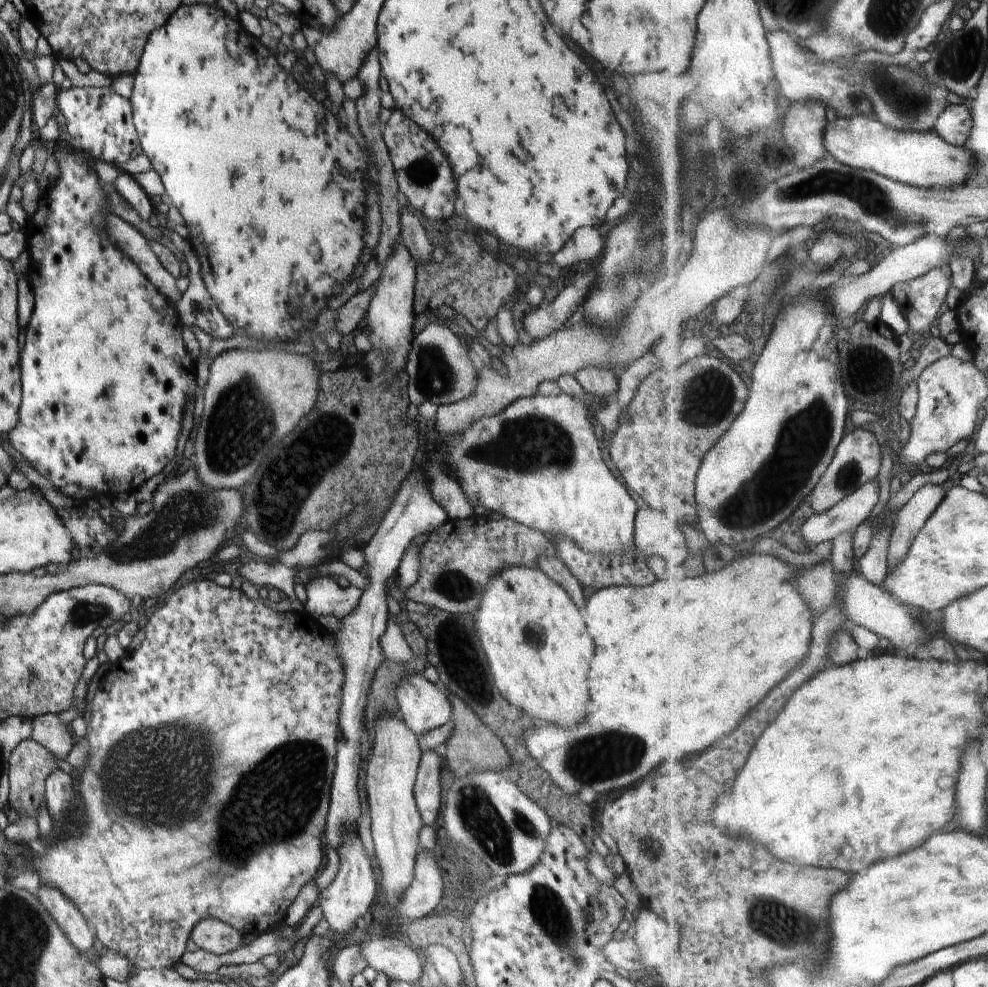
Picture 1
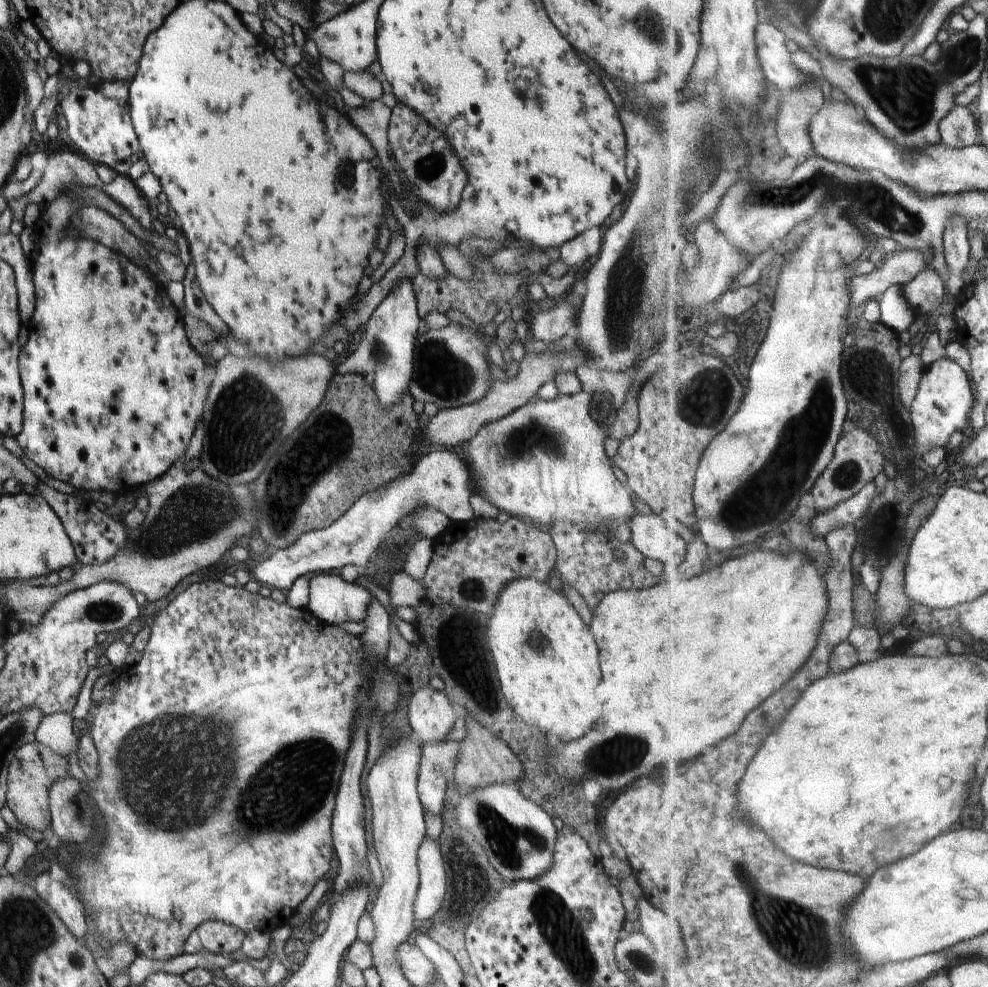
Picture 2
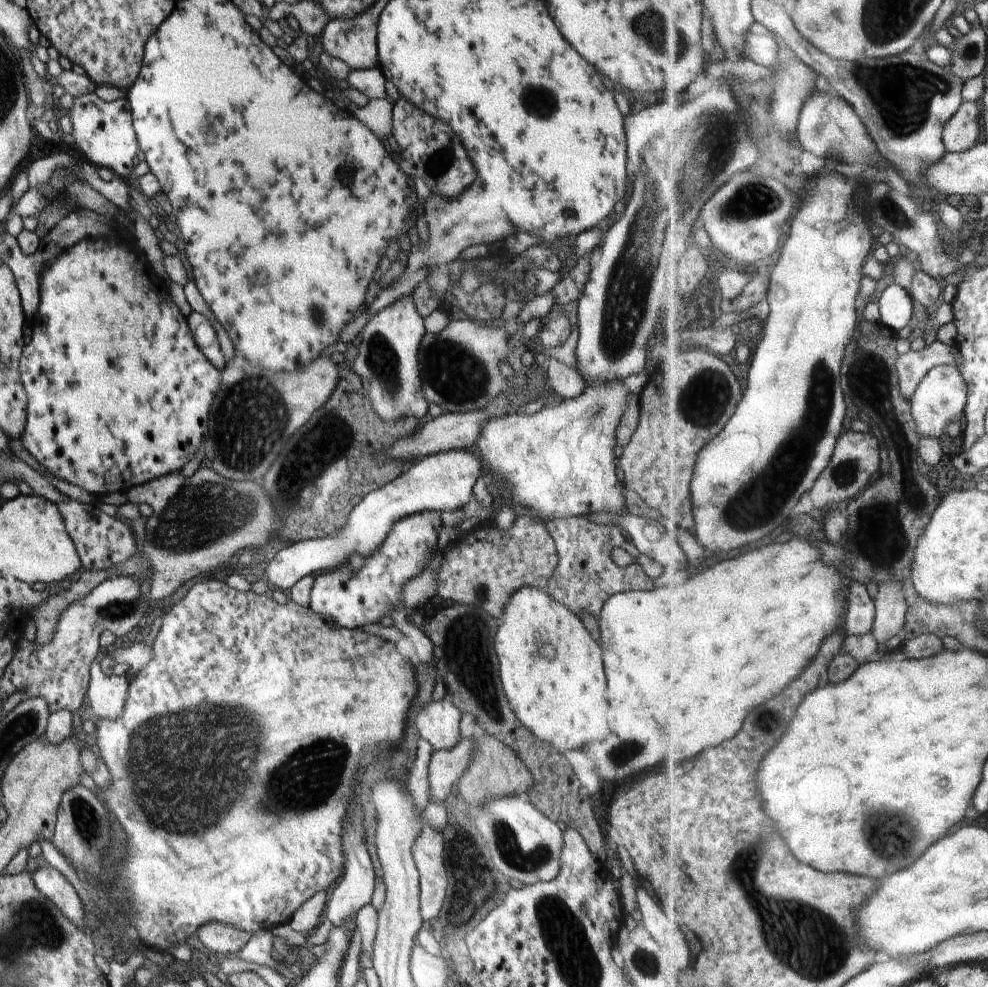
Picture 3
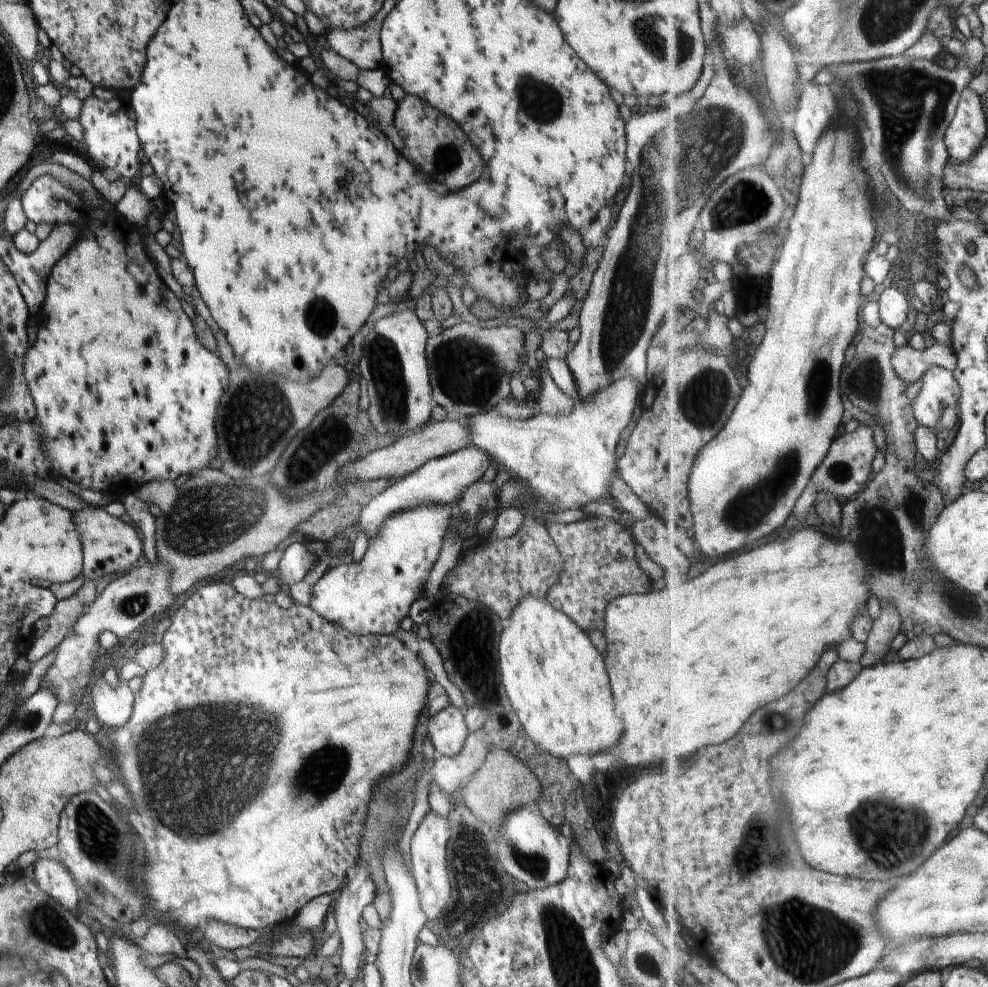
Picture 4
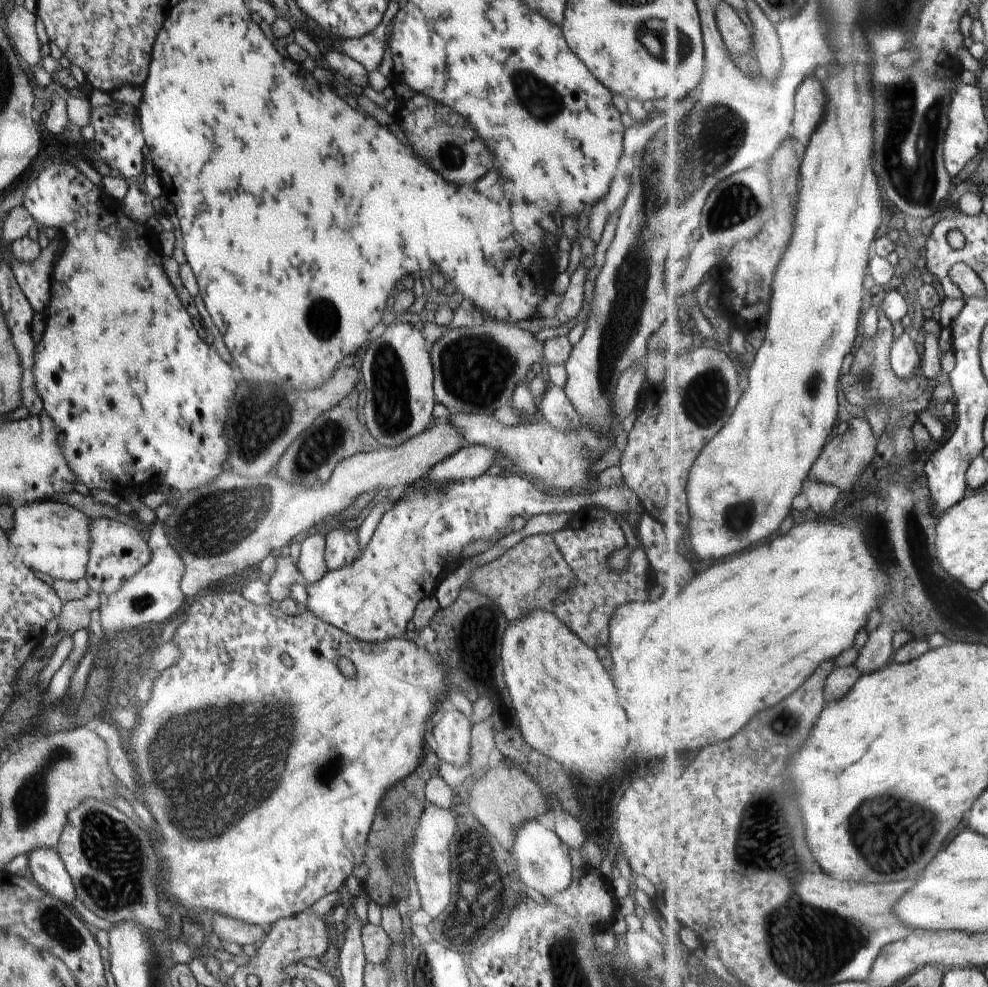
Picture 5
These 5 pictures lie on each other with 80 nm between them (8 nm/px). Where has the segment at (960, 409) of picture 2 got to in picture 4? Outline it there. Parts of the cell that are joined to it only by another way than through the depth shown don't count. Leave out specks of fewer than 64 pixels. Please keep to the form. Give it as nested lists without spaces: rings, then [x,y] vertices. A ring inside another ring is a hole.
[[[932,365],[922,377],[922,387],[911,408],[916,420],[922,426],[938,431],[938,426],[948,406],[956,406],[961,399],[962,385],[955,371]]]

